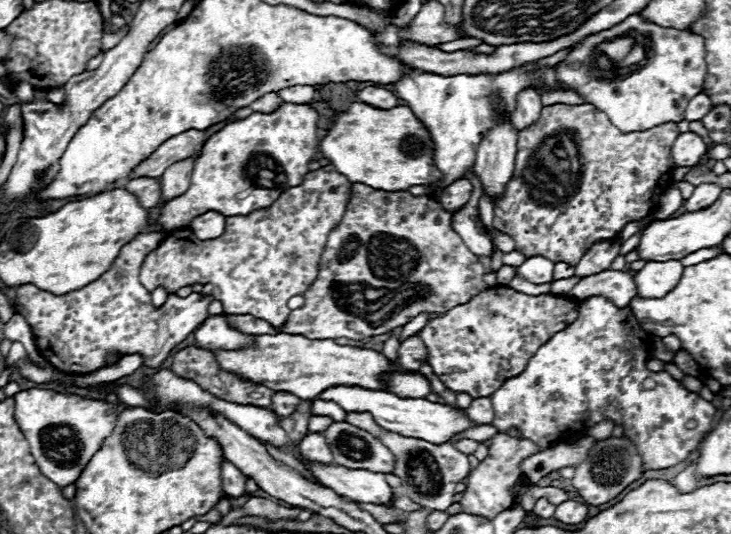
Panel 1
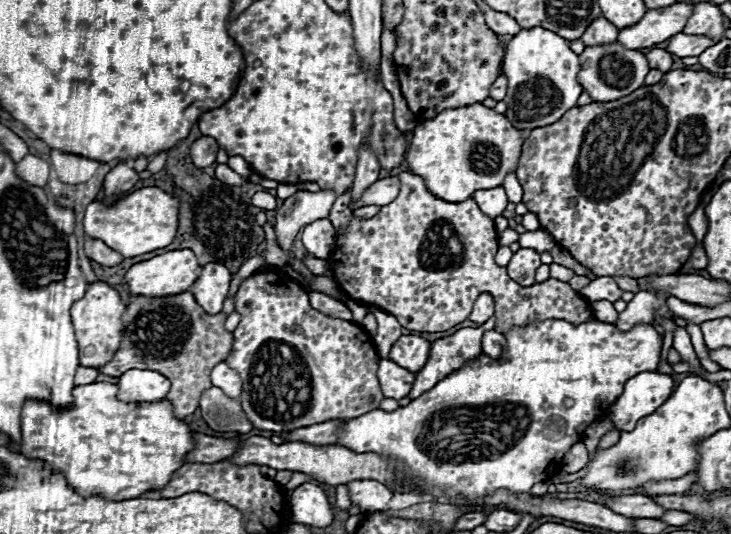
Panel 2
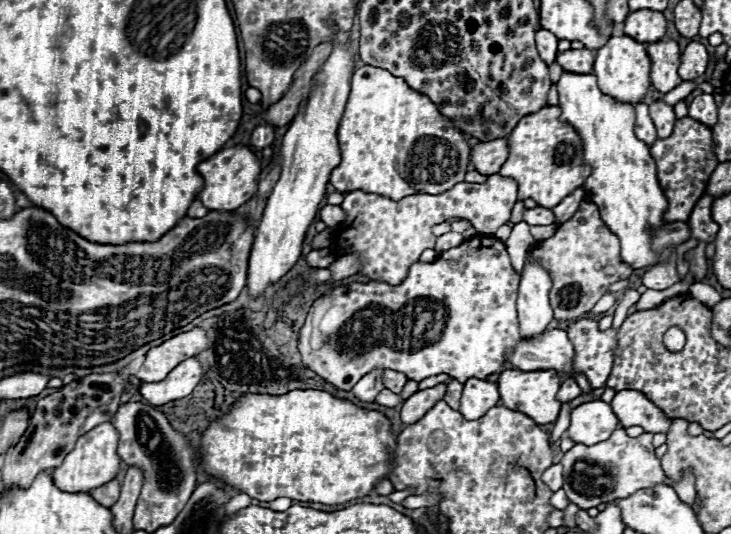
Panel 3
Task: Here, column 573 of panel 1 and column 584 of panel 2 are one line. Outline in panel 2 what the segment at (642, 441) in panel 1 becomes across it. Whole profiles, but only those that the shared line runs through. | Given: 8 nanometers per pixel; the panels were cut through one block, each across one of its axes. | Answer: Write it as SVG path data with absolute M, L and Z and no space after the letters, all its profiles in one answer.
M544 320L544 322L538 322L538 324L530 324L526 328L512 328L508 332L508 346L506 346L506 352L502 354L500 360L494 360L494 358L488 358L486 354L478 356L476 360L470 360L466 362L460 370L448 374L444 380L440 380L432 390L424 392L420 398L412 400L408 406L404 408L398 408L394 412L382 412L382 410L372 410L368 414L362 414L358 418L352 418L344 424L344 432L340 436L340 440L336 444L346 444L346 448L354 448L354 452L378 452L382 456L394 456L402 462L408 464L410 468L410 476L412 476L412 482L416 484L416 488L420 488L424 494L430 494L432 498L436 498L438 502L444 502L446 500L446 494L448 496L454 496L454 494L462 494L470 500L474 498L480 498L484 496L486 492L492 492L492 490L498 490L498 488L504 488L504 490L510 490L510 492L530 492L530 488L538 482L546 482L552 474L560 472L562 468L562 460L564 460L564 454L576 444L582 440L582 432L596 420L600 420L602 416L608 414L608 408L610 404L622 394L622 388L624 388L624 382L630 378L630 376L636 376L638 372L654 372L658 368L658 362L660 362L660 350L662 350L662 338L660 334L650 328L650 326L638 326L638 328L632 328L630 332L622 334L618 332L612 324L604 324L604 322L598 322L598 320L588 320L586 324L580 324L580 326L572 326L570 322L566 320Z

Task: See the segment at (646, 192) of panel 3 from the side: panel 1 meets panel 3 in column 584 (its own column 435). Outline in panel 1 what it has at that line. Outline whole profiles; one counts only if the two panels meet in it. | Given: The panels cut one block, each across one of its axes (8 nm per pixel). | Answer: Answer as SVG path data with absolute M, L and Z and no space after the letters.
M514 68L508 72L496 74L496 76L486 76L486 74L436 76L436 74L428 74L428 72L410 72L400 82L396 82L398 96L402 100L406 100L408 108L414 112L414 116L426 126L426 130L430 132L432 144L434 144L434 164L440 168L444 178L434 182L432 190L442 190L448 184L464 178L466 172L474 166L476 148L478 148L482 136L486 136L488 128L494 124L488 94L494 88L502 90L500 92L502 102L504 102L506 110L512 112L516 106L516 94L526 86L536 86L542 78L550 86L550 90L568 90L556 82L552 68L544 68L536 74L526 74L524 68Z

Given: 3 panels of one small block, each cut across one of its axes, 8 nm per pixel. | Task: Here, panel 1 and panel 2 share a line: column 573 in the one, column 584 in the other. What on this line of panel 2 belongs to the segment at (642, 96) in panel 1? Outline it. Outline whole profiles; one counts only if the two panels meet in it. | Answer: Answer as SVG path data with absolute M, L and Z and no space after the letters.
M614 42L608 46L590 46L580 54L580 72L578 72L578 82L584 86L584 90L590 94L594 102L612 102L620 100L634 90L644 86L644 78L648 74L648 64L646 56L638 50L628 50L622 48L622 44Z

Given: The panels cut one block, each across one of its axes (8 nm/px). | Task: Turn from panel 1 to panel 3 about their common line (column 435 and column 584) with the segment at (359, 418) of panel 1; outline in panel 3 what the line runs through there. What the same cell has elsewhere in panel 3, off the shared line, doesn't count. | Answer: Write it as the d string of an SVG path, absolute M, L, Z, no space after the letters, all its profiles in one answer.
M616 428L610 438L600 440L598 444L574 444L562 458L564 466L564 490L576 506L582 510L596 508L598 504L608 504L620 500L622 496L630 496L630 492L638 492L638 488L654 488L654 484L668 484L664 470L660 468L660 460L654 456L650 432L642 436L630 438L624 428Z

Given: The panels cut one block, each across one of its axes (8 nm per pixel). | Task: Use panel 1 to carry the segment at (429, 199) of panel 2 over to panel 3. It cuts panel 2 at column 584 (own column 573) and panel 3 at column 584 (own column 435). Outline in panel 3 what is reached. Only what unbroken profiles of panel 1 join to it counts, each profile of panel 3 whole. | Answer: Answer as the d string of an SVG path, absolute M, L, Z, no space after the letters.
M592 318L580 320L568 328L568 336L574 342L574 374L584 372L592 388L604 388L612 370L616 330L598 330L598 322Z

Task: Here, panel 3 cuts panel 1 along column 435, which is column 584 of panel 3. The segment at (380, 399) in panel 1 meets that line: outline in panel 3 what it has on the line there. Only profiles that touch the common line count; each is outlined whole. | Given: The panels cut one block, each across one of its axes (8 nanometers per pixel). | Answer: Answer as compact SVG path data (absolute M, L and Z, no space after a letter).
M584 402L572 410L572 420L570 428L566 430L566 436L578 444L590 446L600 440L606 440L610 432L616 430L616 424L618 418L606 402Z

